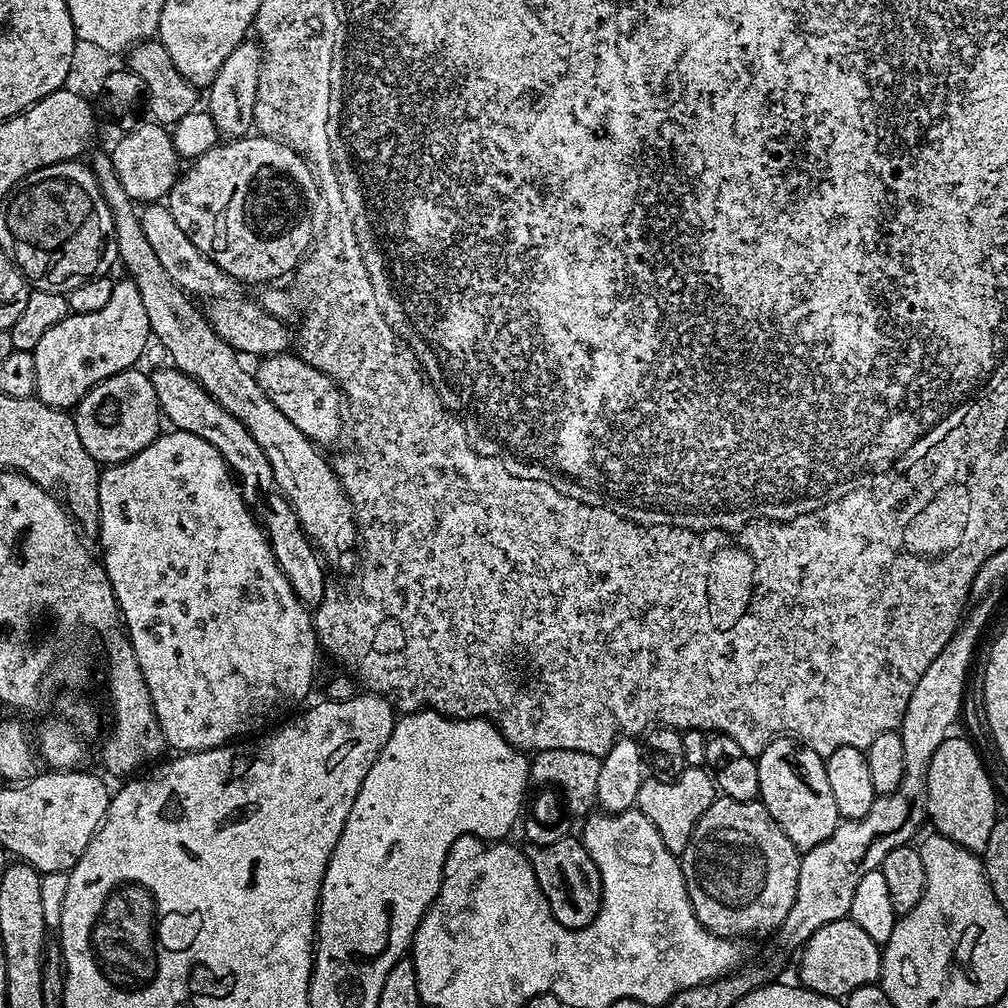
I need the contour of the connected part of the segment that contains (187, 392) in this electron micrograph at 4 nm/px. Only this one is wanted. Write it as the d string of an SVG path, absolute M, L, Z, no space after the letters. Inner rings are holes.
M165 366L151 373L154 394L158 394L160 411L163 419L168 420L173 429L198 434L198 438L206 438L214 450L222 454L229 469L238 481L238 487L246 506L257 522L260 523L272 547L274 558L286 574L294 594L306 606L321 604L324 600L324 568L320 565L321 557L314 547L313 541L300 526L300 519L290 506L290 502L280 492L274 478L274 470L270 470L270 462L266 462L266 454L262 454L262 446L254 442L250 430L242 426L238 418L222 408L218 401L202 387L194 378L190 378L177 368ZM317 556L317 557L316 557ZM320 559L320 560L319 560Z

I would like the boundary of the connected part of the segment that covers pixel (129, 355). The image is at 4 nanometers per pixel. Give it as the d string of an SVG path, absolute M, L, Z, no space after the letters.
M131 278L117 279L112 285L112 293L110 294L110 302L106 302L106 306L102 306L102 310L94 310L94 314L70 314L62 322L58 322L58 326L50 326L50 330L46 330L46 334L42 334L42 342L38 342L38 346L33 350L34 358L34 378L36 379L35 399L41 400L43 404L49 404L52 408L61 410L75 409L80 399L88 393L95 384L102 382L106 378L110 378L114 374L118 374L127 368L135 368L141 362L140 355L144 352L148 340L150 344L150 322L146 318L146 310L142 307L142 294L138 294L138 286L134 286Z

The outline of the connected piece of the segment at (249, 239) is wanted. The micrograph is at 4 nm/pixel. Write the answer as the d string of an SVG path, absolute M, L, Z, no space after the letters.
M249 134L217 143L206 154L191 161L181 171L176 185L169 190L166 203L174 222L228 276L238 282L263 285L276 282L279 276L295 273L300 261L314 244L312 207L316 204L316 173L300 153L283 140L272 140L263 134Z

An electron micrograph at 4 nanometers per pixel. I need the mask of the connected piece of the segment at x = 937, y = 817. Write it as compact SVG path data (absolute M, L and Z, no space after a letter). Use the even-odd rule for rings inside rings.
M949 735L934 750L926 774L926 816L937 833L962 846L968 852L983 854L990 842L990 830L994 830L998 813L998 797L981 753L975 743L963 735ZM981 760L981 761L980 761Z

